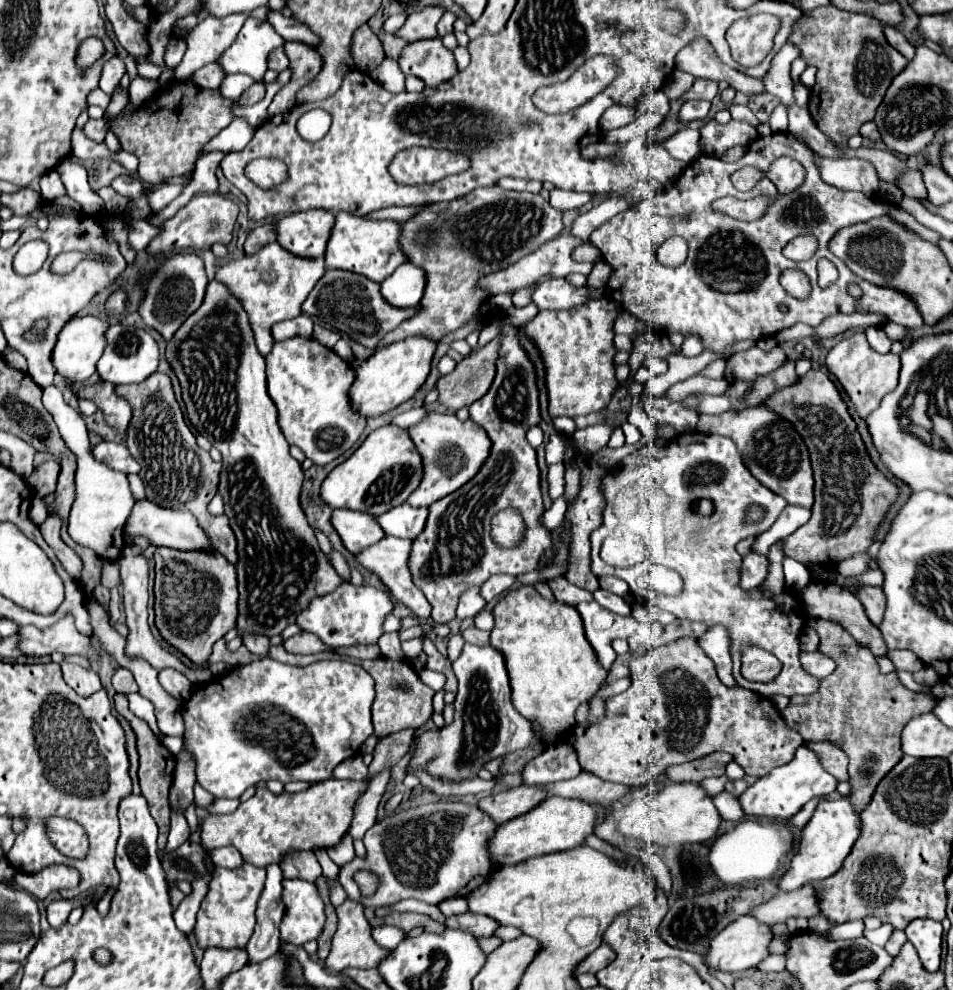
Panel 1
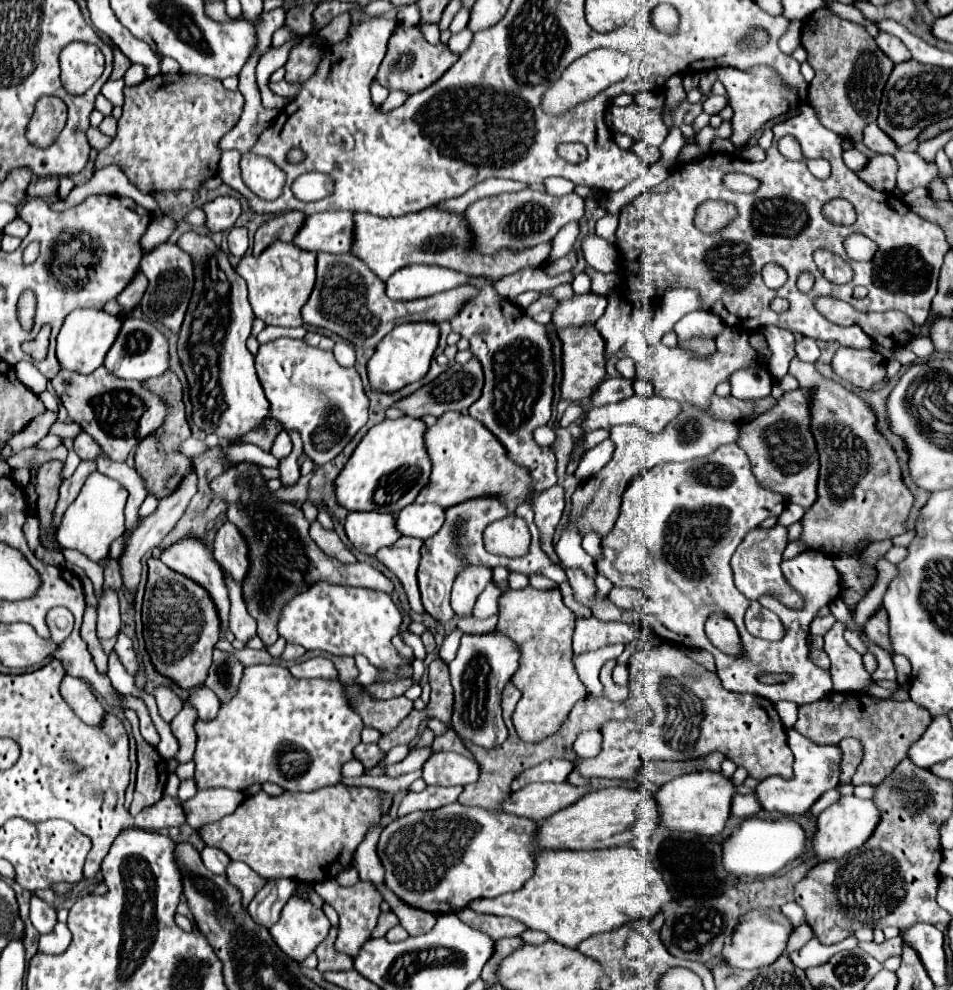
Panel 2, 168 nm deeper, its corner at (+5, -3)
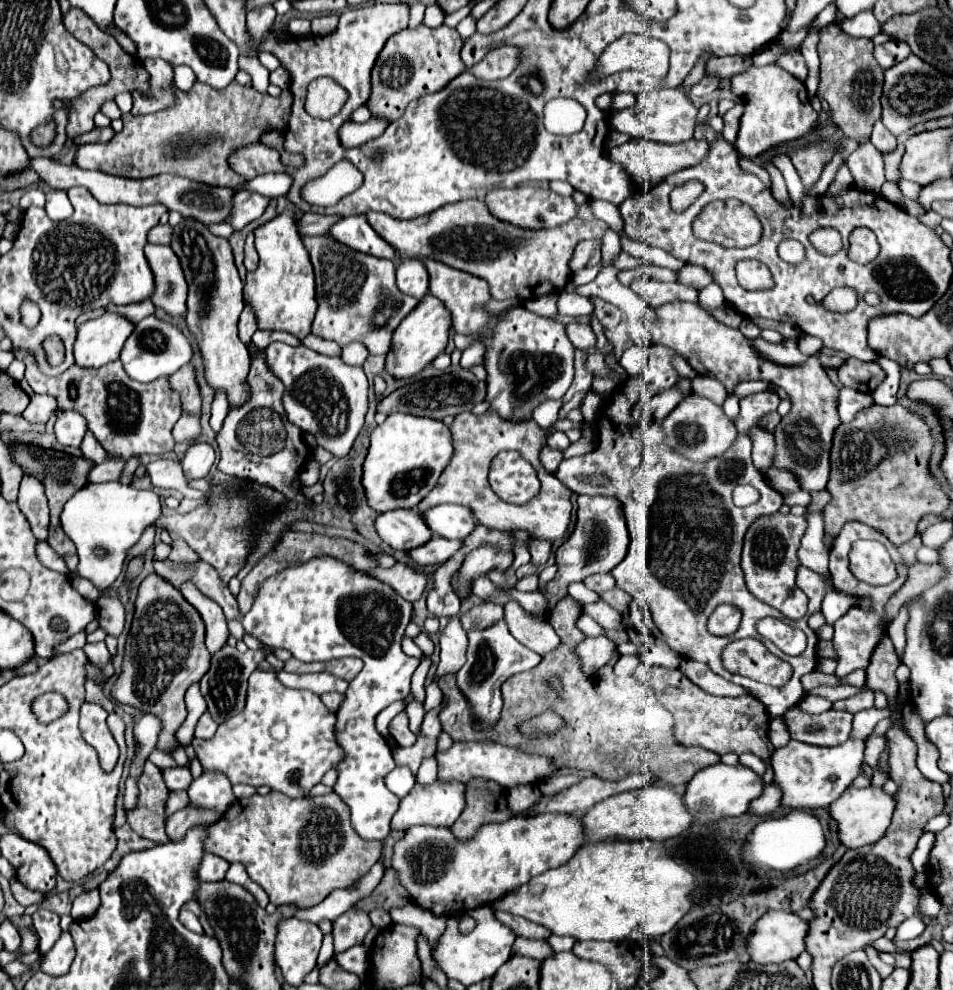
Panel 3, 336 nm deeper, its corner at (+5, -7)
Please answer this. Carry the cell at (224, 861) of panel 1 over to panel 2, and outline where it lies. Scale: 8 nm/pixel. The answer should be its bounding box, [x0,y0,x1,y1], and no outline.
[200,847,230,873]

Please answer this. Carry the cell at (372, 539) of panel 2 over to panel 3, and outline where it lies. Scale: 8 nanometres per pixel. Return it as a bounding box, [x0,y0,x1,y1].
[376,509,432,549]

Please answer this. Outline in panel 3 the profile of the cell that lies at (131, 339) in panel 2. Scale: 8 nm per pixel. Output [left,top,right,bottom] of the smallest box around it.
[120,317,192,383]

